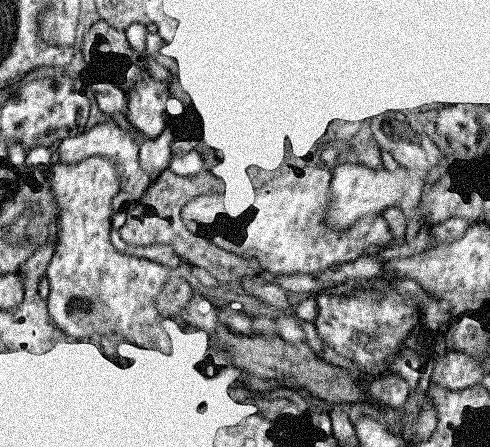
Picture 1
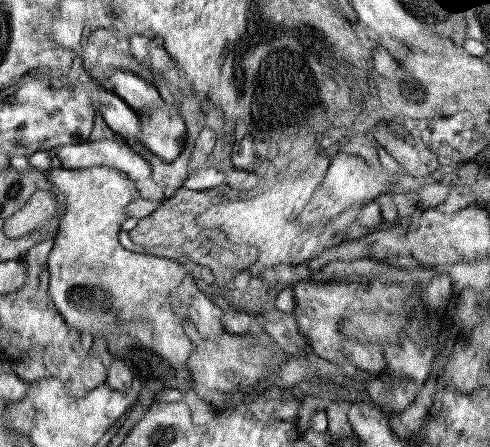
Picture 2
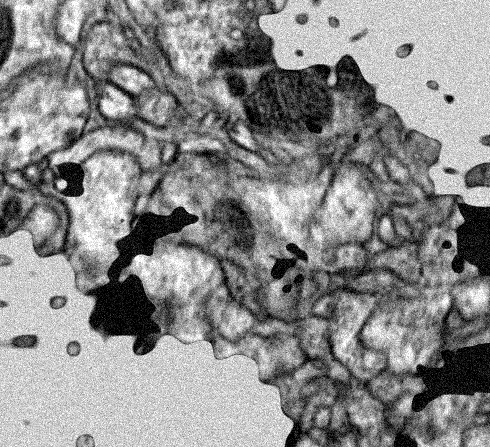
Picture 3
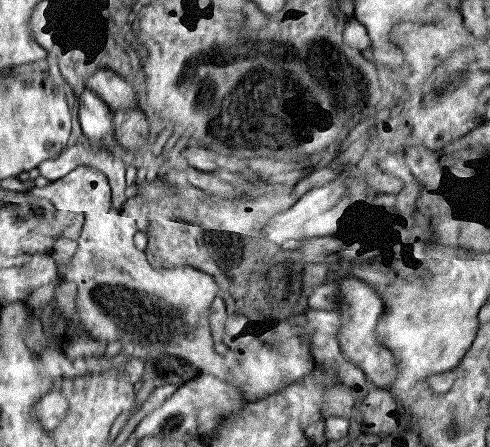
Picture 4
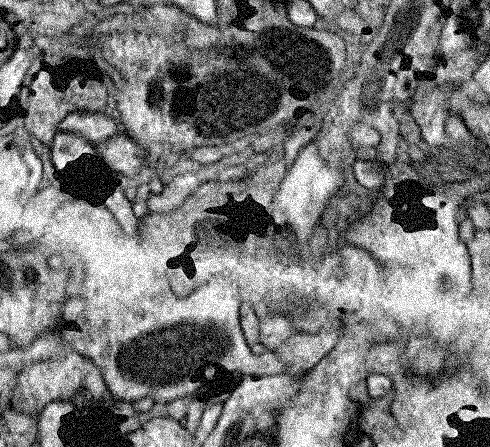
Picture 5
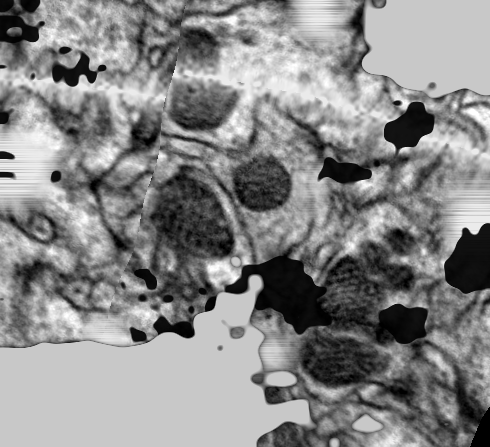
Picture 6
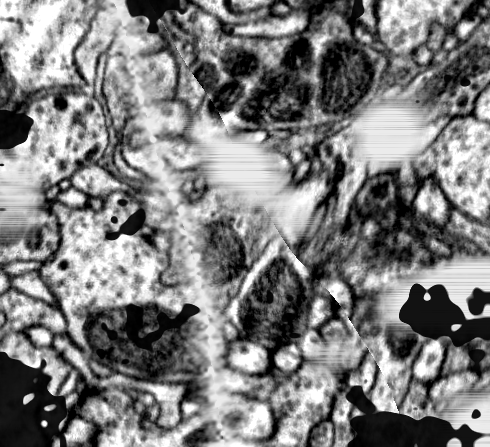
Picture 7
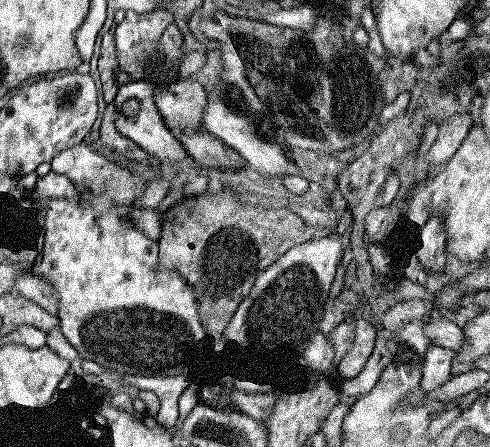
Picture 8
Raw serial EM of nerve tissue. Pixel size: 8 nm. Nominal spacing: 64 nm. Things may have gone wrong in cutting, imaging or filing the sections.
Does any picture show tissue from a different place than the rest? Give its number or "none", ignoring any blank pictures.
none

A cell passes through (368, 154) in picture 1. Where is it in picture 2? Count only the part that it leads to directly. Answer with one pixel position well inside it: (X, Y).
(370, 156)

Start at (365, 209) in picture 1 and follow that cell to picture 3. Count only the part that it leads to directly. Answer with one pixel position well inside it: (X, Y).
(351, 211)

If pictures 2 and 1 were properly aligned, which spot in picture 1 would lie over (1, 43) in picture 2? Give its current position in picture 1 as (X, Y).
(7, 40)

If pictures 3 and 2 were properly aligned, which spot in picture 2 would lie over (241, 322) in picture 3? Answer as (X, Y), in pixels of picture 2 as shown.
(216, 321)

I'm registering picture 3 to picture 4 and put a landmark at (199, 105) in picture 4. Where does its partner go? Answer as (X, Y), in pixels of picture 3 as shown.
(235, 97)

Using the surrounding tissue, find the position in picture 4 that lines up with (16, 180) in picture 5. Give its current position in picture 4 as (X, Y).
(47, 128)

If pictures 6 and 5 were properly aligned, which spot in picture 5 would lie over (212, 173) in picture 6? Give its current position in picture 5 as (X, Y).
(263, 294)

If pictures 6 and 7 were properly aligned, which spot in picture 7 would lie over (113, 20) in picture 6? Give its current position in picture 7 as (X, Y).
(89, 426)

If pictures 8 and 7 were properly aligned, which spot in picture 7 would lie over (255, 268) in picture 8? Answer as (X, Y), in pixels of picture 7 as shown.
(240, 265)

